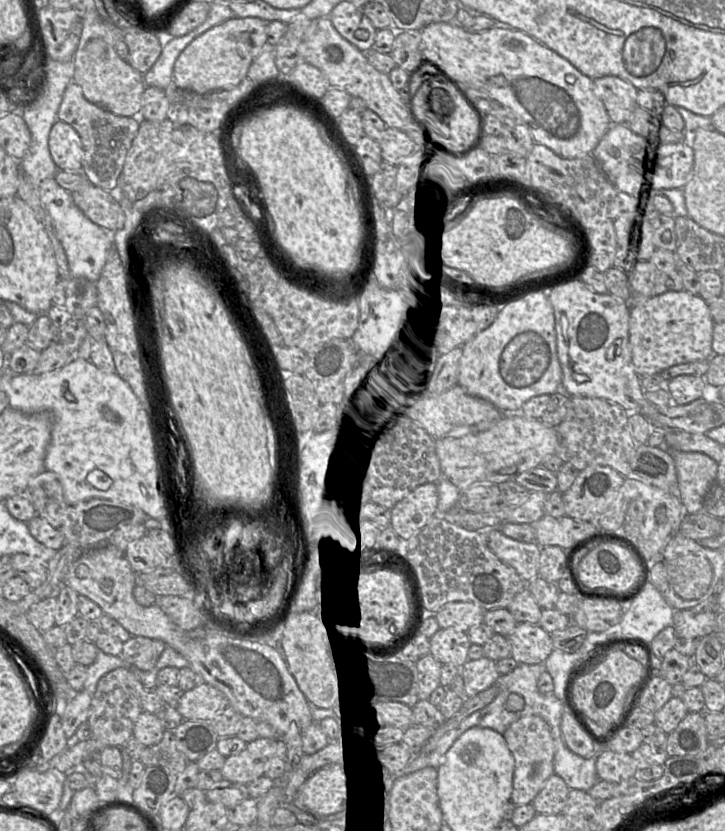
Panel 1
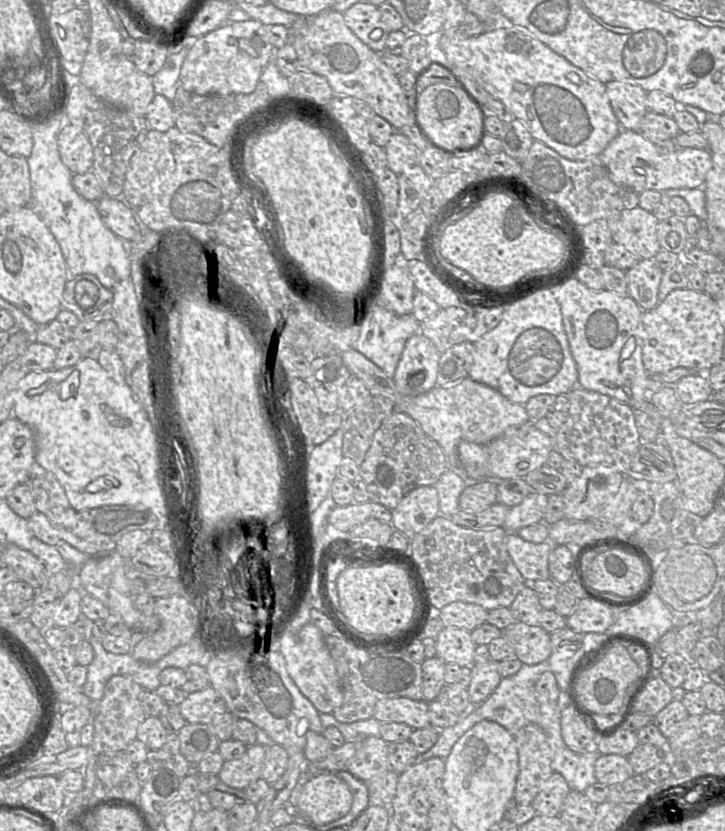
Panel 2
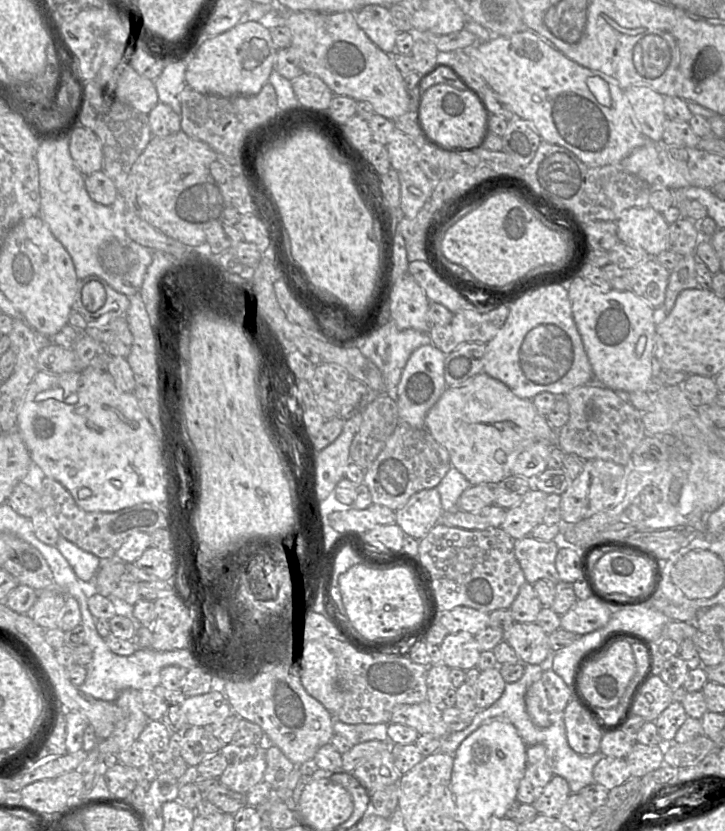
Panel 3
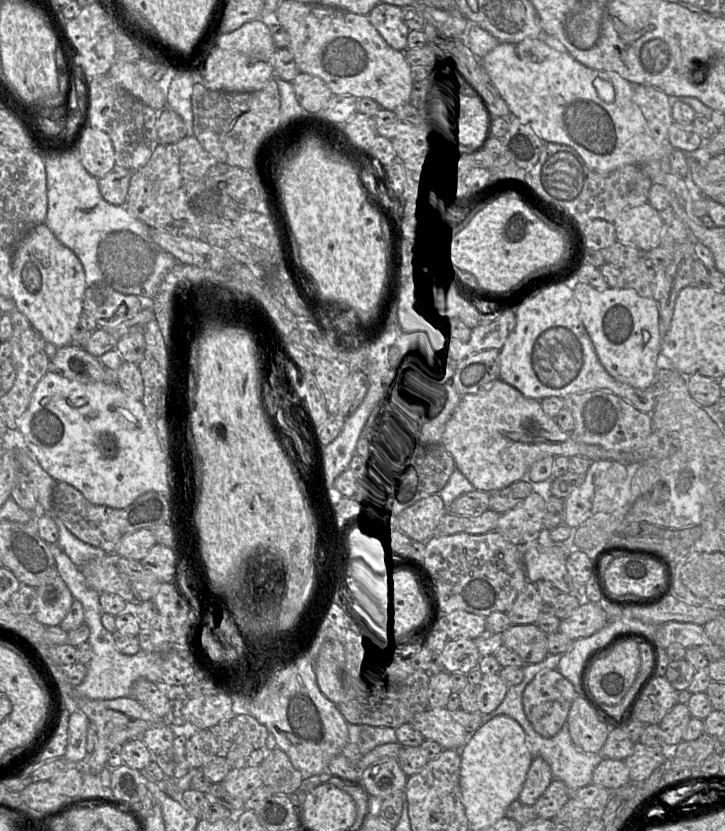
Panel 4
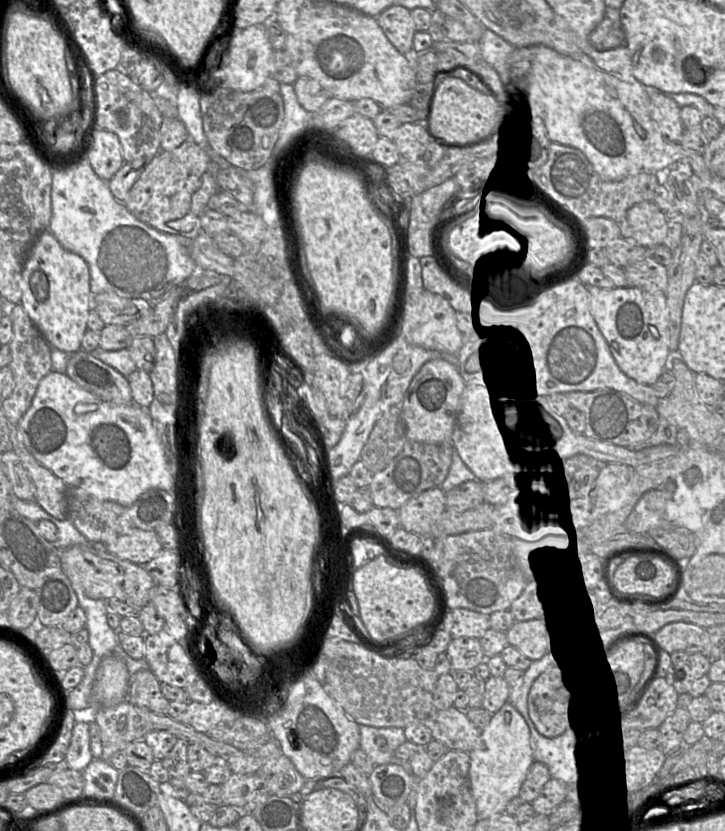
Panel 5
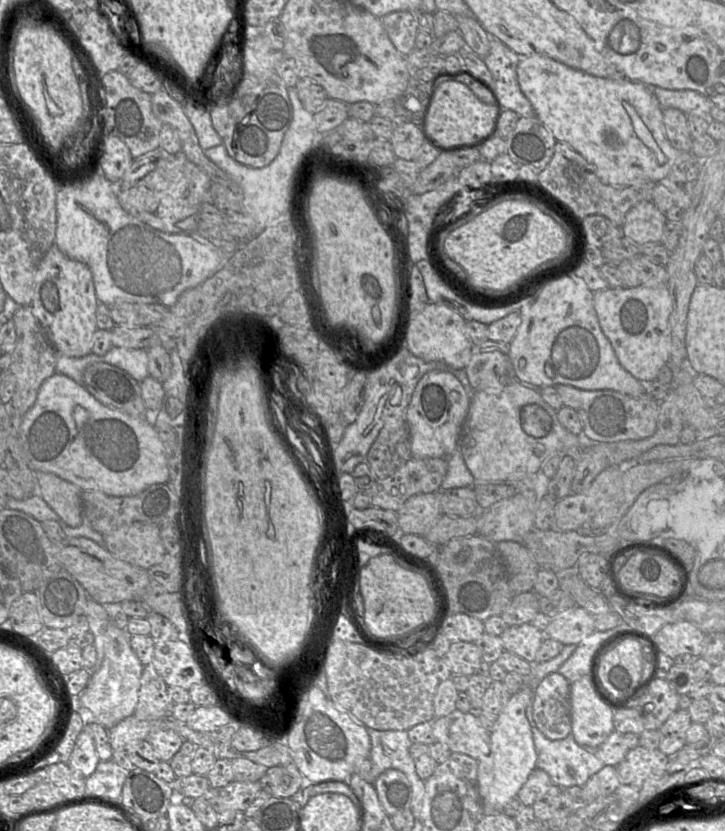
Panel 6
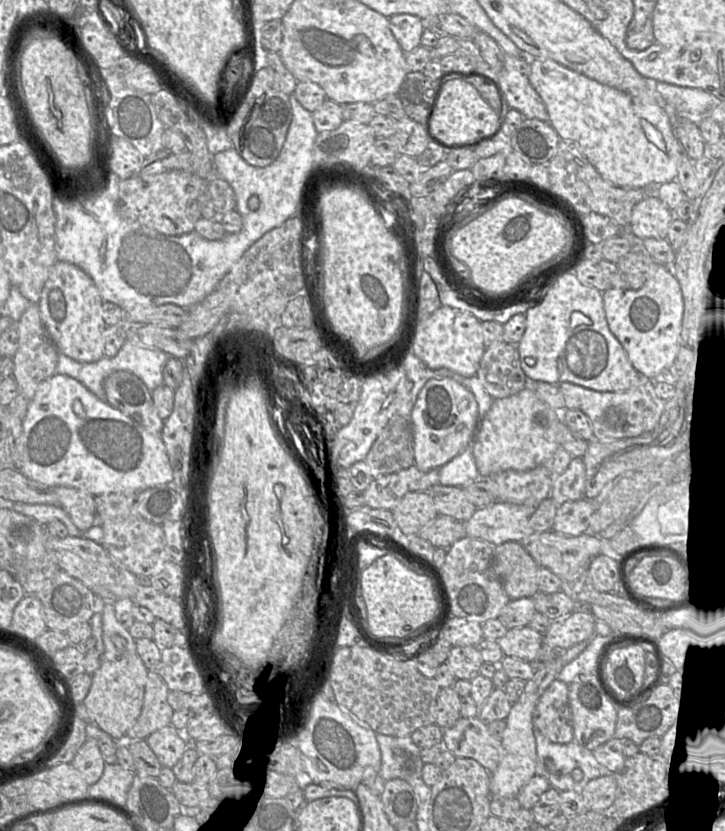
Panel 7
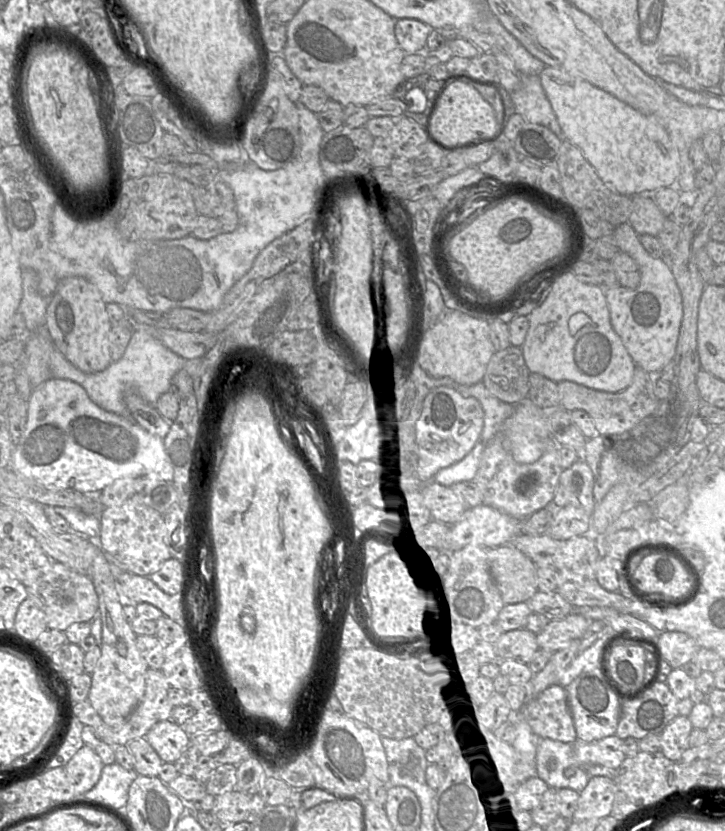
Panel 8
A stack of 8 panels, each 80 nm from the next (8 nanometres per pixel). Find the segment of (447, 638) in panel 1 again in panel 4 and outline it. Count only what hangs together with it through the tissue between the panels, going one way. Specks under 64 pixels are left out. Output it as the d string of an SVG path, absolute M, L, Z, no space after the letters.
M468 637L449 639L442 653L443 670L449 673L454 671L468 673L481 659L474 639Z

